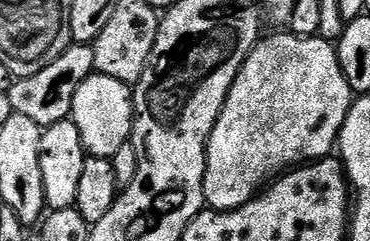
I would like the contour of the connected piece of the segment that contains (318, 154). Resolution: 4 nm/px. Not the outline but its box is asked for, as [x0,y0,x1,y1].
[203,35,353,212]

